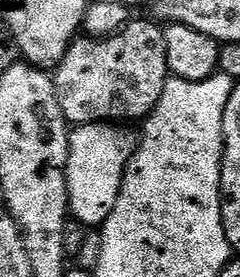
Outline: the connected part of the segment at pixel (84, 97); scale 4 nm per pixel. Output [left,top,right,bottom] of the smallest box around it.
[52,19,171,124]

